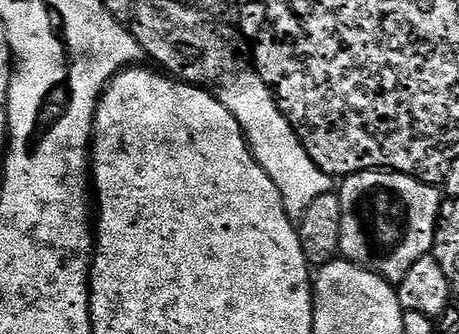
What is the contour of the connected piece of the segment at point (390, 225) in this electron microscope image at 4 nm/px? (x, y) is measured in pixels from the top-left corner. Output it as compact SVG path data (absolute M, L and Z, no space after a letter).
M369 169L366 173L351 173L339 185L343 220L339 223L339 253L344 260L354 261L365 269L372 269L384 281L396 283L419 263L419 259L433 252L437 230L437 212L441 210L443 193L438 186L409 177L406 173Z

